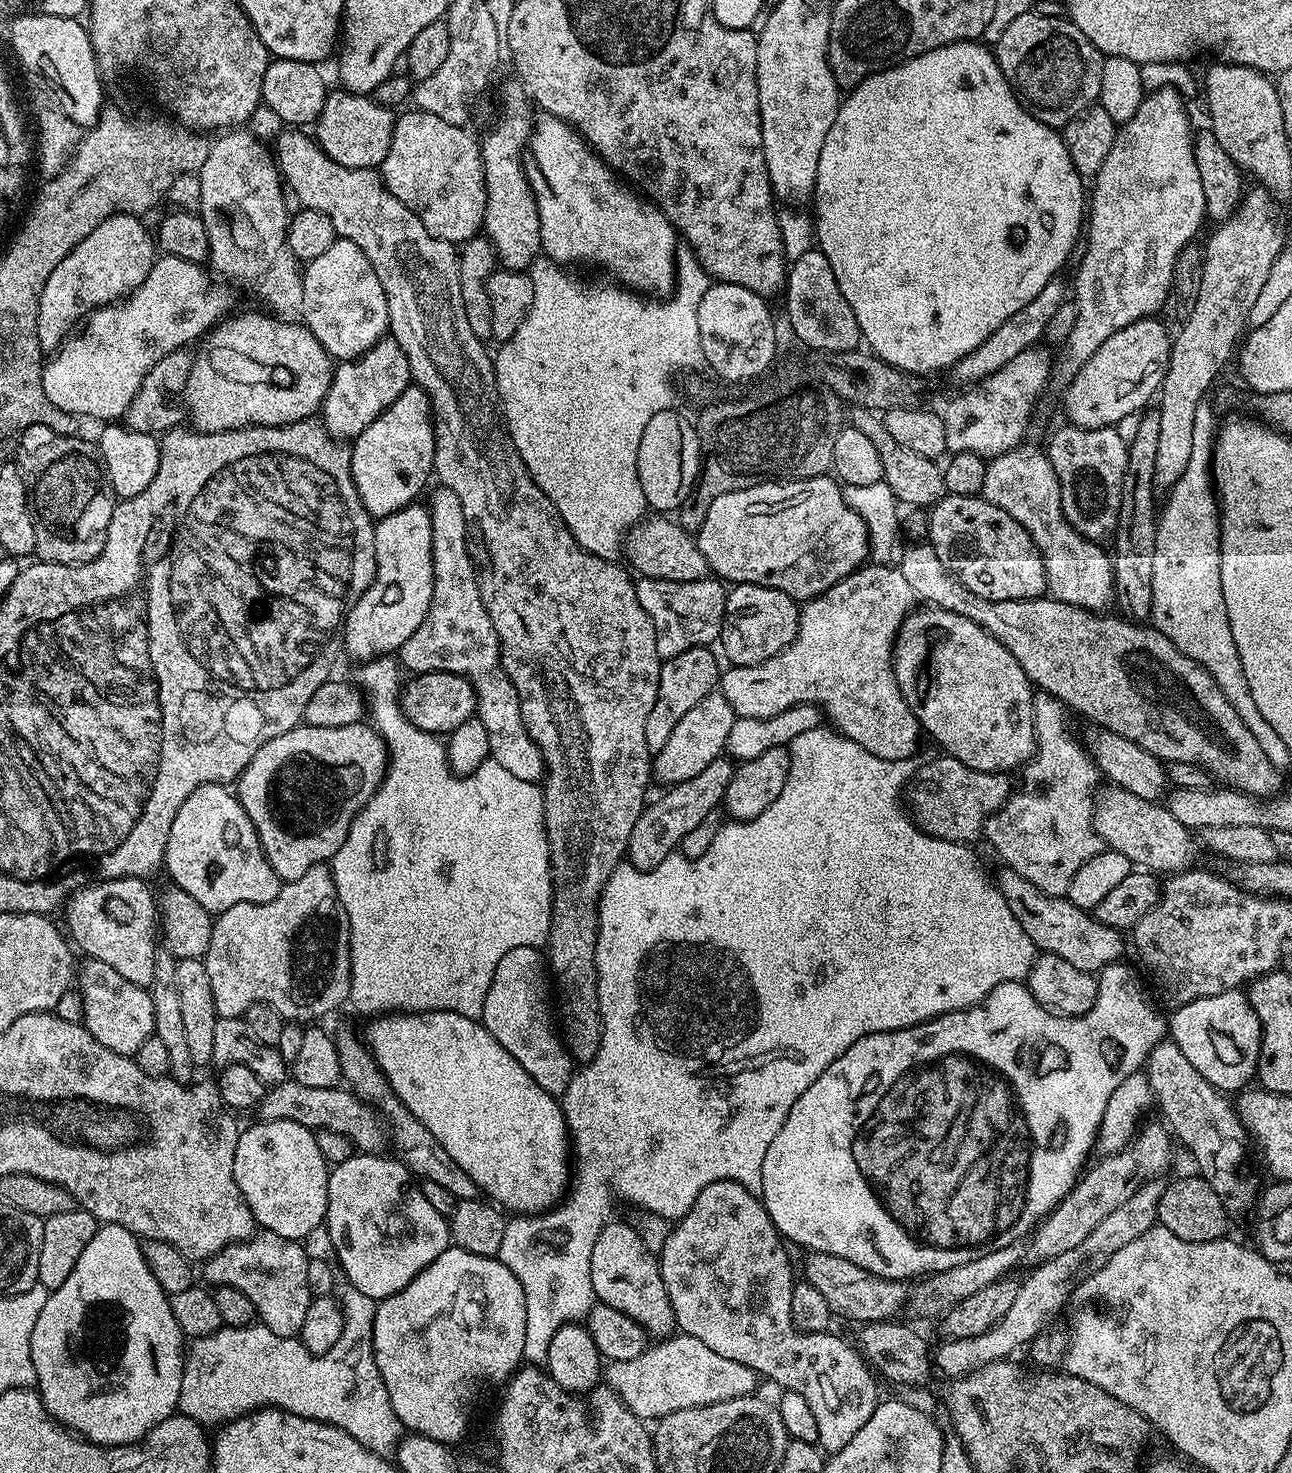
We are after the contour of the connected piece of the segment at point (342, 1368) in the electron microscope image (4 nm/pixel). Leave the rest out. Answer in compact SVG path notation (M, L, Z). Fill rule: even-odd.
M349 1284L339 1289L338 1298L344 1311L342 1335L321 1356L313 1356L312 1351L297 1337L276 1336L274 1330L259 1322L243 1328L222 1326L214 1334L195 1337L186 1348L182 1390L176 1403L179 1415L188 1416L205 1426L223 1426L229 1420L236 1420L240 1416L271 1406L290 1414L298 1414L302 1418L338 1426L346 1430L346 1434L358 1438L362 1446L382 1457L395 1453L406 1429L394 1414L394 1406L390 1406L390 1394L386 1394L386 1382L382 1382L382 1374L378 1374L374 1358L373 1330L377 1303Z

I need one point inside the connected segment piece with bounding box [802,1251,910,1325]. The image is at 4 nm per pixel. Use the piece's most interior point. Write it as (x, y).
(857, 1294)

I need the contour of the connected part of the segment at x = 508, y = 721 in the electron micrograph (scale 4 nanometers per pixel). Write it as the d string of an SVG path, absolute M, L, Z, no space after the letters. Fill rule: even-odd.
M443 486L433 487L432 501L427 501L426 507L432 513L432 561L434 562L434 594L430 602L430 610L426 614L426 618L422 622L422 626L418 626L418 630L414 630L414 634L410 634L410 638L406 638L406 642L399 650L398 660L405 669L409 668L409 673L419 674L421 672L449 672L450 674L458 674L466 677L474 686L474 694L476 695L476 715L480 719L482 725L489 734L489 757L498 762L500 766L505 767L510 774L514 774L514 778L522 778L522 782L530 782L531 784L540 784L546 773L544 771L544 759L538 750L538 746L530 738L530 734L526 730L526 726L522 722L522 714L520 713L520 699L518 698L518 690L514 690L514 682L510 682L510 678L501 669L500 666L500 643L498 642L498 634L494 630L494 622L490 622L490 614L486 614L486 606L482 606L482 594L478 590L478 578L476 577L476 564L472 560L470 551L470 537L468 534L468 523L462 514L462 506L458 502L458 494L454 494L454 490Z

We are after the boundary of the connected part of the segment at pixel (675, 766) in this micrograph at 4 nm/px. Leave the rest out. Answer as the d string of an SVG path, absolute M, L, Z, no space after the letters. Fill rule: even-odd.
M713 690L694 706L694 710L674 726L673 733L670 734L670 742L662 746L662 750L655 753L652 770L655 779L661 780L664 786L681 784L686 782L686 778L694 778L697 774L702 774L706 766L710 766L714 761L721 759L725 755L730 738L730 730L736 725L738 717L730 702L718 690Z

